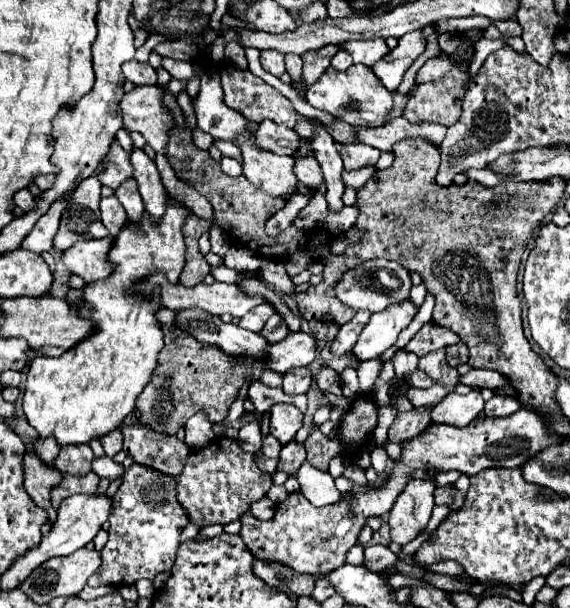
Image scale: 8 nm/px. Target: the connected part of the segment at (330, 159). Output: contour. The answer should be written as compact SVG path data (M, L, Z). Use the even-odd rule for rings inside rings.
M297 115L297 121L309 121L313 125L311 147L313 147L313 155L319 161L319 165L323 169L323 175L325 175L325 185L327 185L325 197L327 197L327 203L329 203L329 211L339 213L345 207L345 203L341 199L341 195L345 191L345 185L343 185L343 179L341 179L343 161L341 161L339 151L335 149L333 137L329 135L327 127L317 119Z

